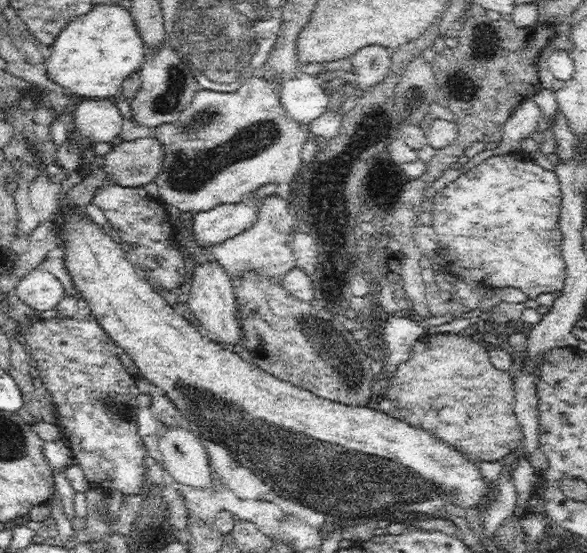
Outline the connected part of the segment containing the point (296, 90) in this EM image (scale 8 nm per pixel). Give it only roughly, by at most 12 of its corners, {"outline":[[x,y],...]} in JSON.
{"outline":[[284,79],[278,98],[307,126],[328,110],[327,80]]}

